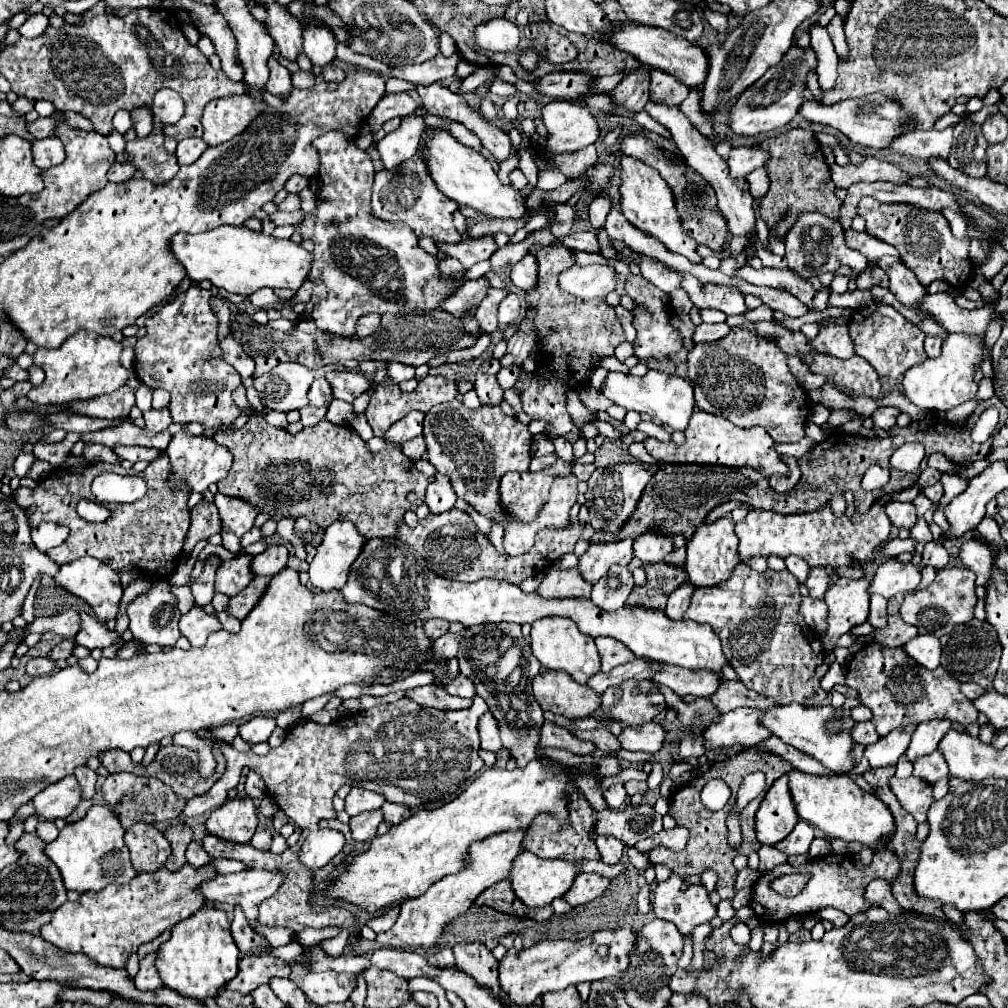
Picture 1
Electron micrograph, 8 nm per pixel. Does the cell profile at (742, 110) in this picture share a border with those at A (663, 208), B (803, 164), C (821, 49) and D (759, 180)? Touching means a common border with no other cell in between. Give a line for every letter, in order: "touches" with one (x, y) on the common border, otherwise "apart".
A: apart
B: touches (767, 134)
C: touches (815, 56)
D: apart

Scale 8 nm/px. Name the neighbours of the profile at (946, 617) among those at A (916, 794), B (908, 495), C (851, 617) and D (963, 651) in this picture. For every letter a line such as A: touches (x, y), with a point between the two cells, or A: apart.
A: apart
B: apart
C: apart
D: touches (956, 626)

